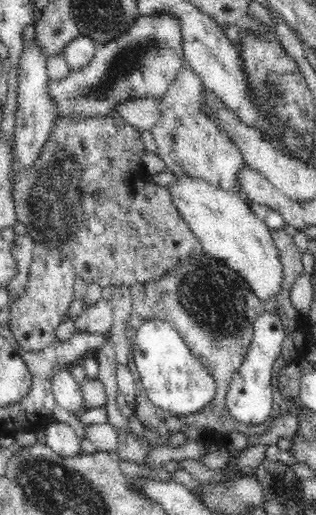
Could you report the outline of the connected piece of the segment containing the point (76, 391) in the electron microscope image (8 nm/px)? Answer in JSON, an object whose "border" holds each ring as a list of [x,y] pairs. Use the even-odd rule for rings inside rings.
{"border":[[[59,366],[58,370],[55,368],[52,377],[52,390],[62,411],[67,411],[74,416],[85,411],[85,407],[83,407],[84,395],[80,383],[75,380],[72,374],[71,367]]]}

